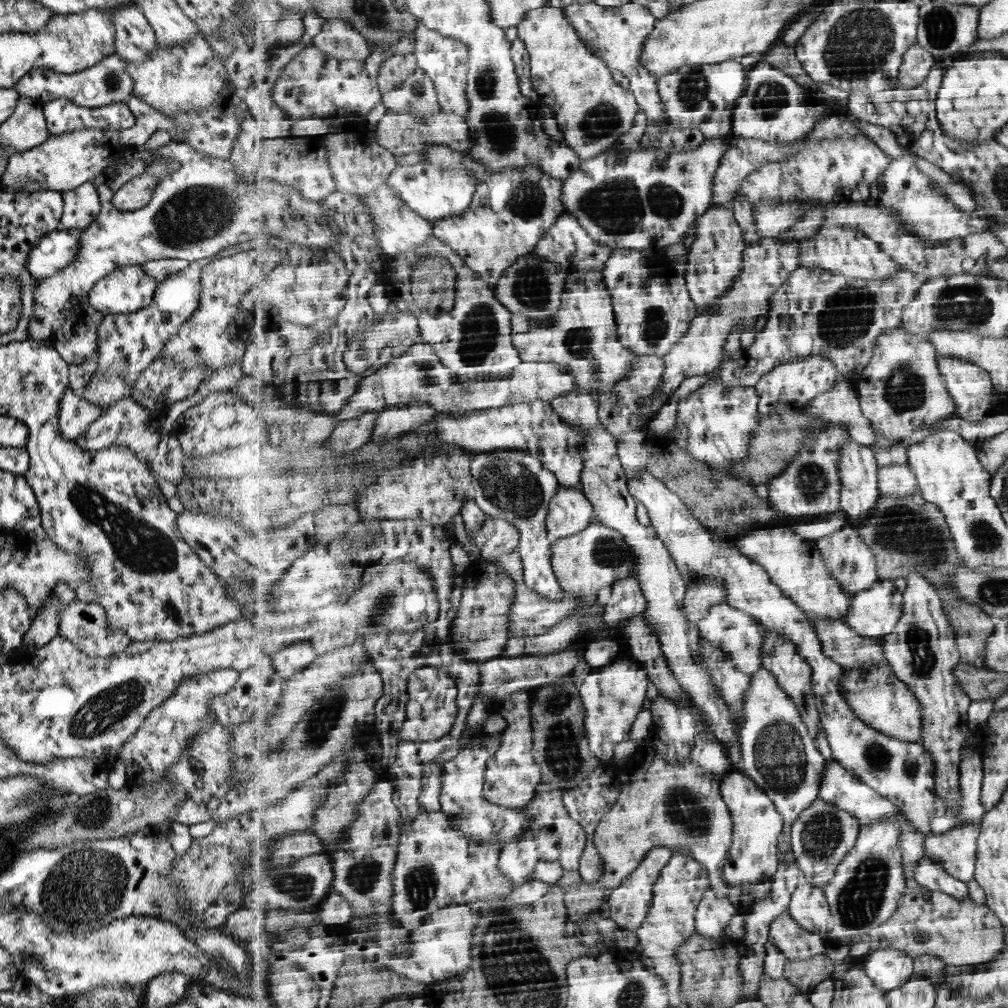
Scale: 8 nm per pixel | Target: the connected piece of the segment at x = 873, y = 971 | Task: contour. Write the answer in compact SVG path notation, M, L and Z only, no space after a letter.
M893 948L873 951L863 958L861 966L886 993L907 984L915 974L914 957Z

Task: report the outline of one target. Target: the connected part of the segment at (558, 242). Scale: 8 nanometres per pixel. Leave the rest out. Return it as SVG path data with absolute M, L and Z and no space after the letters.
M564 214L558 218L558 222L547 231L547 234L539 241L534 253L548 261L555 261L567 272L589 272L589 270L603 271L606 262L611 258L614 249L603 246L597 242L579 222L577 216Z

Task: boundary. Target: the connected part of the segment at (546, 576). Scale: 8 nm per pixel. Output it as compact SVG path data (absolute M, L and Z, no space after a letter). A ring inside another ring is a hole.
M491 451L478 454L472 462L472 475L475 502L488 516L503 517L521 529L524 544L520 551L527 587L549 598L551 602L563 602L568 594L563 591L551 566L554 539L546 525L550 502L561 487L558 476L545 466L543 459L528 451Z

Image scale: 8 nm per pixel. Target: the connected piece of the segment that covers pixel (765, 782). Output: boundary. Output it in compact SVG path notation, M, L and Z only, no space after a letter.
M765 667L751 676L751 687L747 689L744 702L744 720L738 732L742 743L741 771L749 775L771 797L771 800L774 800L775 806L786 822L782 834L786 838L792 838L791 829L797 818L820 796L824 770L828 767L829 760L817 749L815 737L809 732L793 699L781 689L775 675Z

